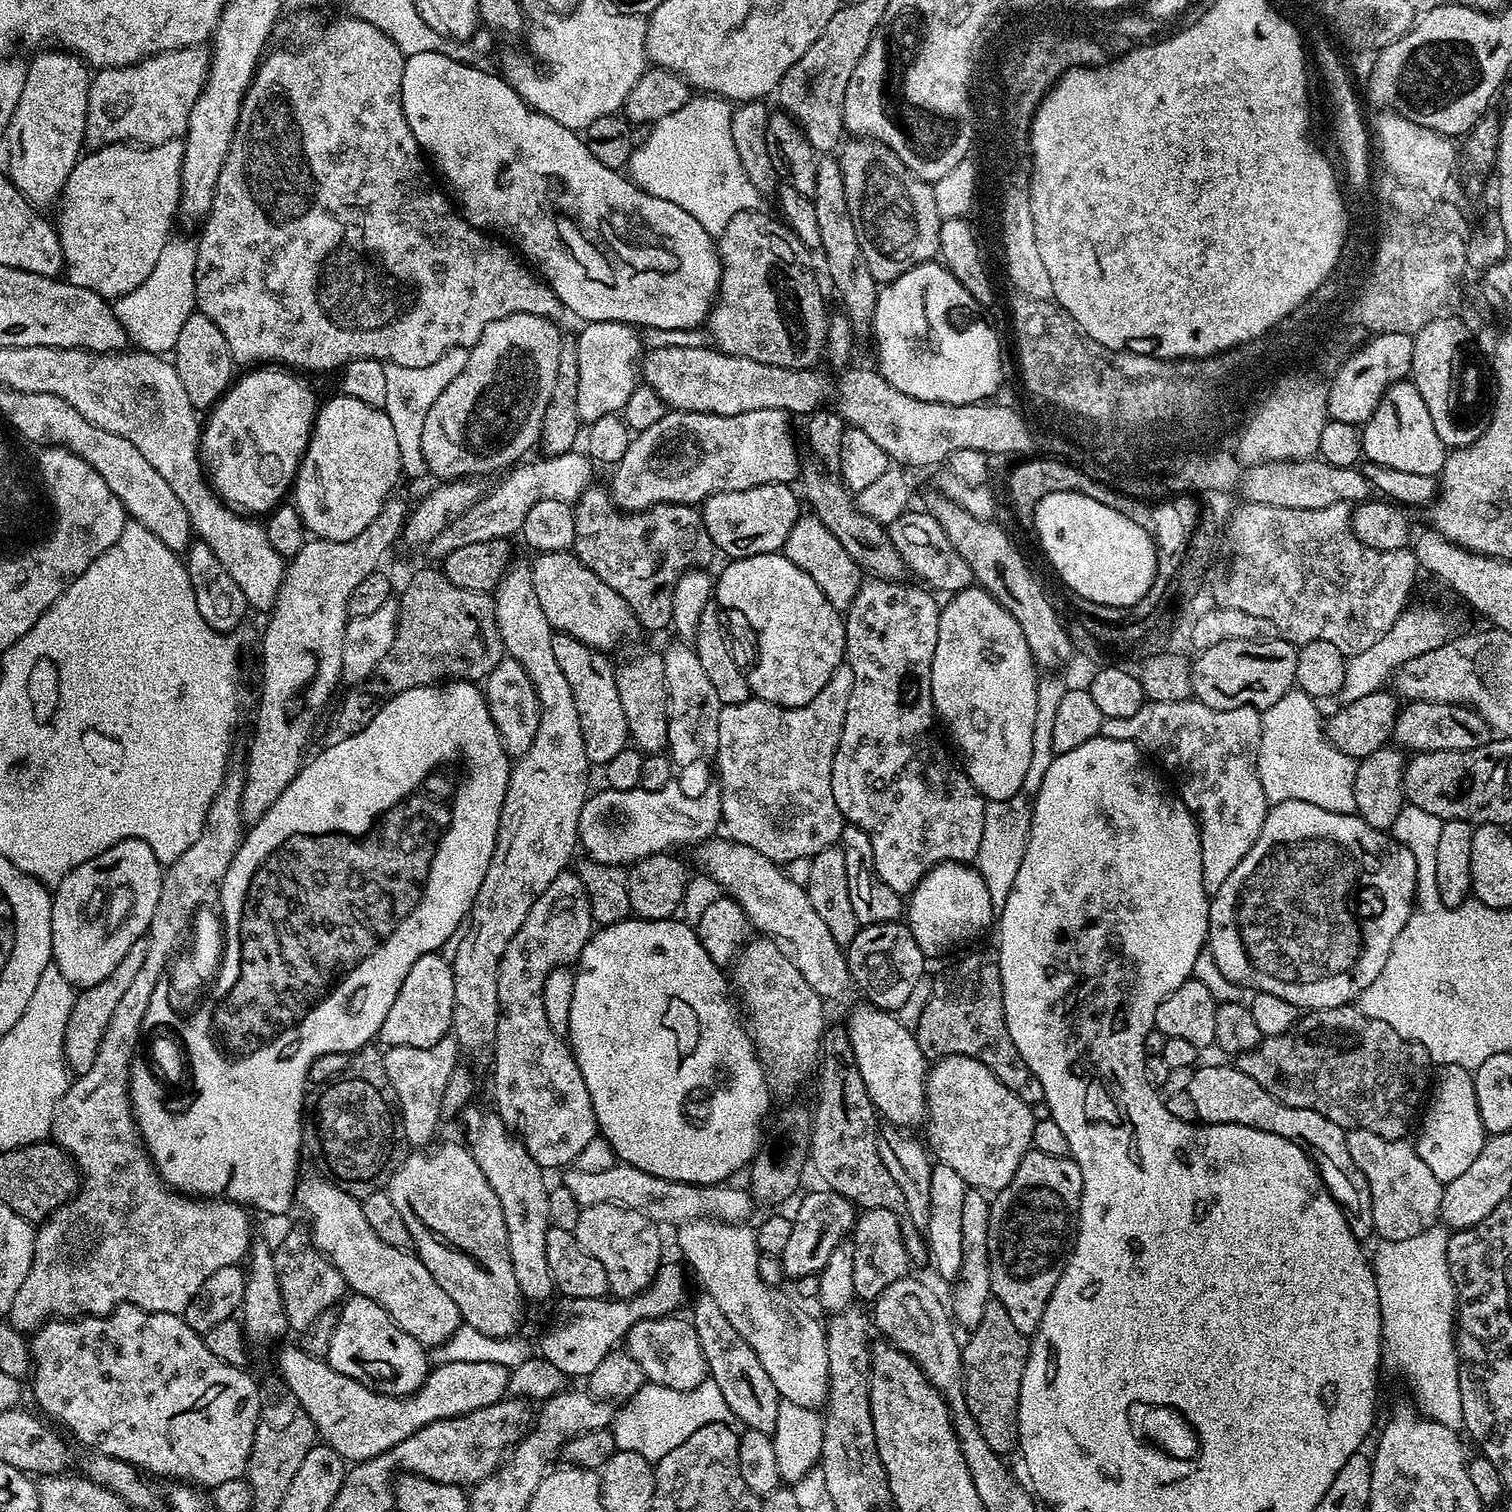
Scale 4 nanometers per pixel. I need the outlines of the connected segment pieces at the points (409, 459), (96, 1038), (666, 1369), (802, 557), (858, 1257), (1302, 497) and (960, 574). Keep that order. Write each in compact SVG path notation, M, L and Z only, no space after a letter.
M452 348L442 354L436 362L430 366L422 366L420 369L411 369L407 366L400 366L391 363L385 363L386 370L386 402L383 409L389 413L394 422L394 434L398 437L398 454L400 455L400 467L412 472L425 471L424 455L422 454L422 422L426 422L426 414L430 406L450 386L458 374L462 374L462 366L466 366L468 357L467 348Z
M147 939L134 942L134 946L130 946L130 954L126 954L126 958L122 958L122 962L118 962L118 966L114 970L114 974L110 974L110 978L83 989L77 995L80 997L71 1001L72 1009L70 1018L66 1022L66 1038L64 1039L64 1060L68 1064L69 1073L81 1076L86 1074L86 1070L90 1070L90 1066L94 1066L98 1046L102 1042L106 1026L110 1024L110 1018L114 1014L114 1009L118 1007L122 994L126 994L126 989L132 985L133 979L138 975L138 970L142 970L142 962L146 958L147 949Z
M669 1314L662 1318L650 1318L638 1322L629 1330L626 1337L626 1351L639 1362L645 1377L653 1384L670 1386L670 1390L690 1390L698 1386L708 1376L708 1362L702 1352L702 1346L698 1342L698 1334L694 1326L687 1319L679 1320L679 1315Z
M802 514L794 522L790 534L786 538L782 554L794 562L826 594L826 598L836 608L841 610L848 609L854 602L854 594L858 594L862 579L862 569L859 564L852 560L850 554L843 548L841 542L830 532L830 530L813 514Z
M866 1208L857 1215L850 1239L854 1246L854 1290L860 1300L875 1301L882 1290L890 1286L890 1282L898 1282L909 1275L910 1261L902 1238L901 1223L901 1217L881 1208Z
M1309 458L1251 465L1244 476L1244 492L1253 504L1273 504L1294 510L1322 510L1335 504L1355 506L1369 499L1374 489L1359 467L1339 468L1322 459Z
M907 510L892 524L887 525L886 529L889 542L901 555L905 569L911 574L913 572L917 576L913 576L917 581L923 582L937 593L955 594L973 587L974 577L966 558L962 558L962 554L958 554L958 550L950 546L950 538L946 538L946 530L938 526L931 511Z

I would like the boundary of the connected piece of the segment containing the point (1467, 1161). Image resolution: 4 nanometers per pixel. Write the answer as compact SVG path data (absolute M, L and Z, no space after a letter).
M1439 1065L1435 1069L1434 1083L1415 1133L1416 1153L1422 1158L1422 1162L1426 1162L1426 1166L1430 1166L1434 1178L1441 1182L1458 1178L1458 1174L1470 1170L1470 1165L1474 1163L1474 1158L1478 1158L1486 1139L1482 1114L1478 1114L1478 1098L1472 1077L1473 1073L1462 1066Z

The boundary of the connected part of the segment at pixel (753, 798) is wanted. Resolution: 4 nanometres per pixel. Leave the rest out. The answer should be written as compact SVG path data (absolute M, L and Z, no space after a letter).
M845 662L834 670L830 682L826 682L826 686L822 686L822 690L818 690L818 694L810 702L806 702L806 706L802 706L801 708L783 708L777 704L771 704L765 700L755 698L749 698L741 704L723 705L718 719L718 744L714 759L714 768L717 773L720 771L720 781L718 781L718 787L720 789L720 815L722 817L723 831L728 831L725 832L727 839L736 840L742 846L750 846L754 850L758 850L758 854L762 854L766 858L776 861L781 866L788 865L794 858L814 857L822 850L835 848L839 845L840 835L846 821L838 810L838 802L834 802L832 771L834 770L836 751L840 745L840 735L844 729L847 702L850 699L850 692L853 687L854 673L847 662Z

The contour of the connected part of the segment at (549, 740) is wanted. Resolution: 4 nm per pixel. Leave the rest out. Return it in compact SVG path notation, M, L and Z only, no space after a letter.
M513 563L504 573L500 585L494 590L494 607L496 625L504 643L505 653L522 666L536 691L540 721L533 744L526 750L524 756L512 764L506 796L502 802L494 854L490 858L486 878L482 878L482 886L478 886L478 894L470 909L466 931L459 937L460 945L457 946L456 953L450 956L454 974L454 1014L451 1035L455 1036L457 1045L463 1051L465 1048L468 1052L485 1051L484 1053L487 1053L490 1046L496 1042L496 1023L500 1017L498 966L502 962L502 954L506 954L510 938L514 938L522 922L526 922L526 914L530 914L530 906L534 906L542 890L546 890L546 886L554 882L554 878L558 878L558 874L569 867L573 859L572 847L575 849L578 844L576 835L578 818L582 814L582 806L590 795L590 787L588 788L590 761L586 754L586 746L582 742L582 726L578 718L578 705L574 703L574 690L570 690L570 682L566 682L566 674L562 674L558 661L554 658L552 641L554 630L550 622L546 622L546 614L542 614L542 605L538 603L538 594L534 594L532 573L527 563Z

